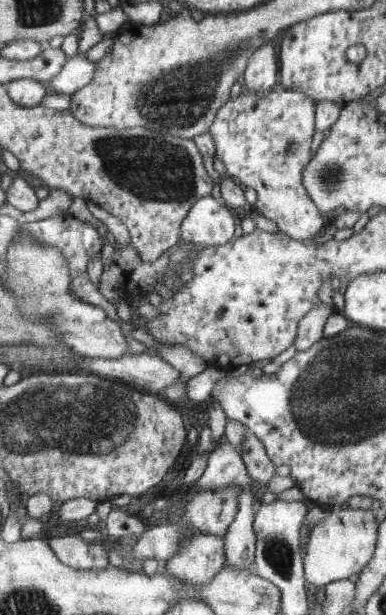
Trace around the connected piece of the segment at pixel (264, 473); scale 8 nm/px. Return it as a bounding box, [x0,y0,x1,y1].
[241,429,277,485]

